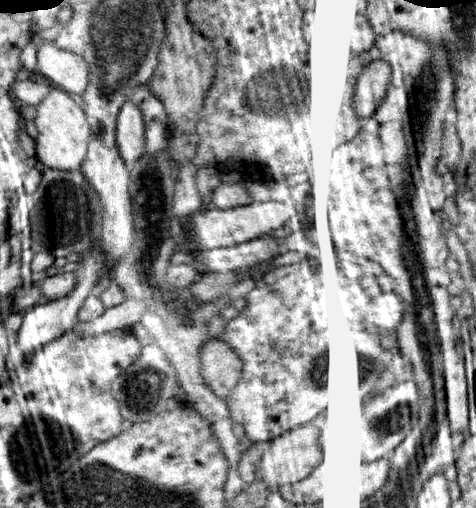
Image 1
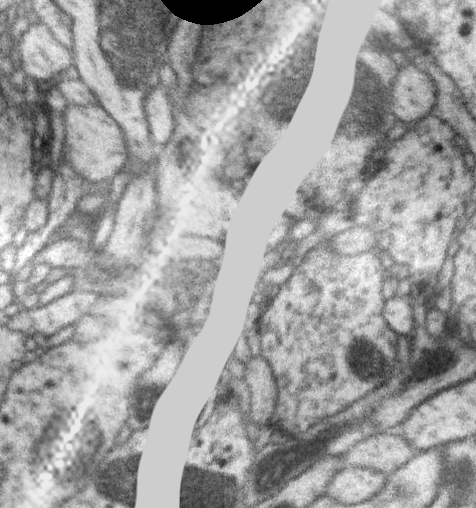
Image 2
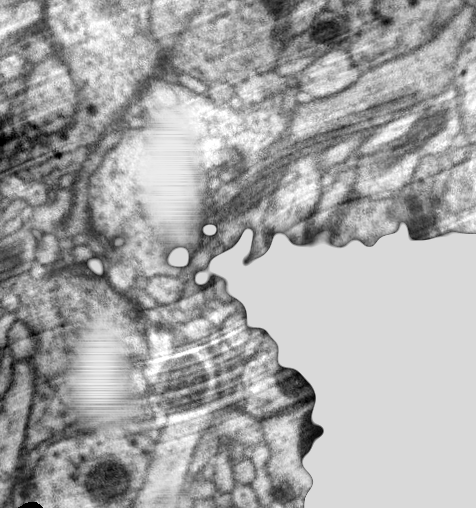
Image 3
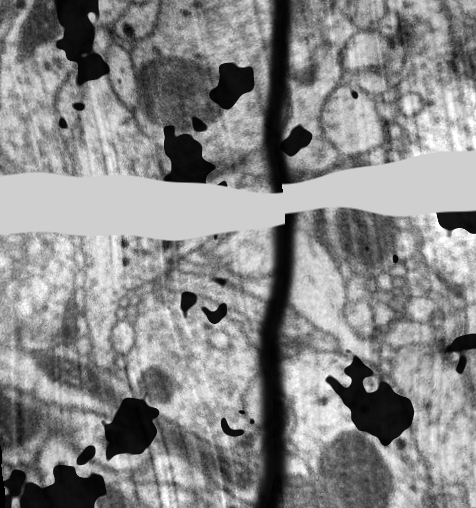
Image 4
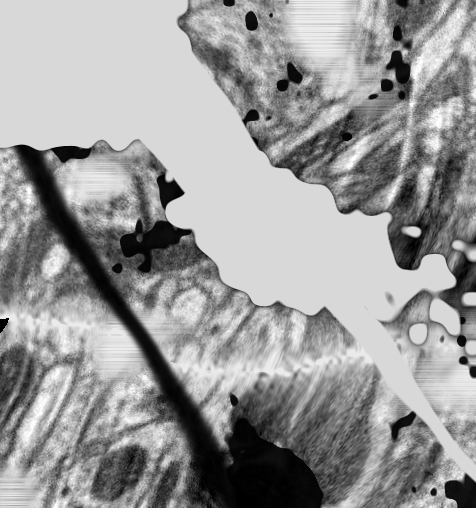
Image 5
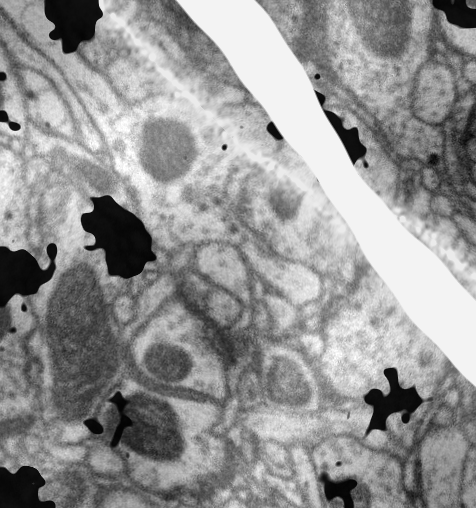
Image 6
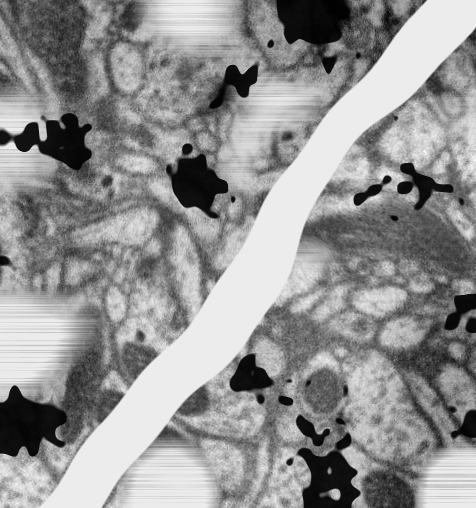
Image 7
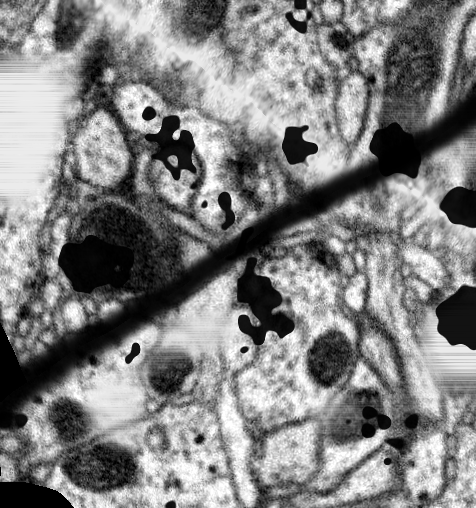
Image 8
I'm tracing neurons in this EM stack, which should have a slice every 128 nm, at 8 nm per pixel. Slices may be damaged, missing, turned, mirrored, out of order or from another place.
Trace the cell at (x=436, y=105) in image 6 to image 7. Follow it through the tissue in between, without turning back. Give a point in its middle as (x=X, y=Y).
(x=414, y=137)

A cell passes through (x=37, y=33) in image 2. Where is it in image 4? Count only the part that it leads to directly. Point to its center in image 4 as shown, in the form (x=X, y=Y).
(x=366, y=50)

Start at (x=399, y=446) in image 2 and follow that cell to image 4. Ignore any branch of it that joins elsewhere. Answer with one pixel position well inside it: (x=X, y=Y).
(x=161, y=468)

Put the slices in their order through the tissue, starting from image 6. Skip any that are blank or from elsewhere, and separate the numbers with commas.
6, 3, 5, 7, 8, 1, 4, 2

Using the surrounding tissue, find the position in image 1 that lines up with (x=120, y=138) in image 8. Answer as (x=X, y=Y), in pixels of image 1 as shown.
(x=69, y=111)

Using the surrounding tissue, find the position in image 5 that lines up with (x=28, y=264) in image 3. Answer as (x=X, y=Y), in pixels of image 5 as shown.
(x=29, y=270)

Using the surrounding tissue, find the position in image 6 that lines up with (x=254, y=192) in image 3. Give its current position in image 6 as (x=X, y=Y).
(x=190, y=191)

